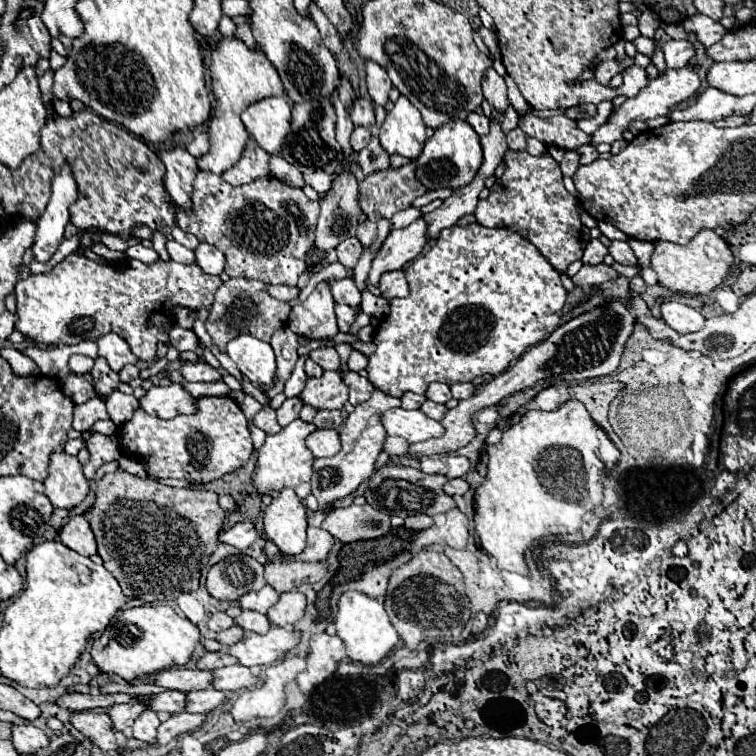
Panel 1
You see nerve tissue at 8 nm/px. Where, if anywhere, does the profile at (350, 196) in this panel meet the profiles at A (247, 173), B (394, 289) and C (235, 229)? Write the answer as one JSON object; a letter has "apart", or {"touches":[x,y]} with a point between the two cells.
{"A":"apart","B":"apart","C":{"touches":[314,230]}}

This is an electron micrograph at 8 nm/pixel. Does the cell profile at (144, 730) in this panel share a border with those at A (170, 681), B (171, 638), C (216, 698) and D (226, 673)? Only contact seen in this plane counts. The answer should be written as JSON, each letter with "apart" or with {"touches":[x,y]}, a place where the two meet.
{"A":"apart","B":"apart","C":"apart","D":"apart"}

